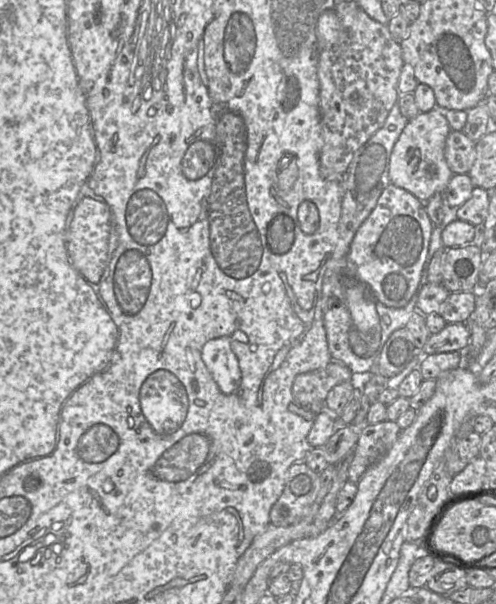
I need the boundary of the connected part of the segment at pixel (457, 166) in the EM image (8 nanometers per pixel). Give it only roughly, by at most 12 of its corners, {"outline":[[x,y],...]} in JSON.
{"outline":[[451,130],[445,159],[455,174],[468,174],[475,142]]}

